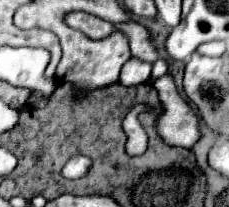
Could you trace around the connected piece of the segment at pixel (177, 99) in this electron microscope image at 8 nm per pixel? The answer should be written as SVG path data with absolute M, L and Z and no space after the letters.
M171 74L161 76L153 86L159 92L163 114L157 122L157 132L169 146L193 148L201 138L199 114L181 98Z

